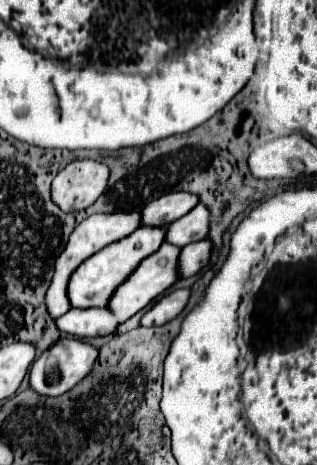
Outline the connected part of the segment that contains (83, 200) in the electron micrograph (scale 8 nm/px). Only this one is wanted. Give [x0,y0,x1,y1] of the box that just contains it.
[51,161,109,213]

